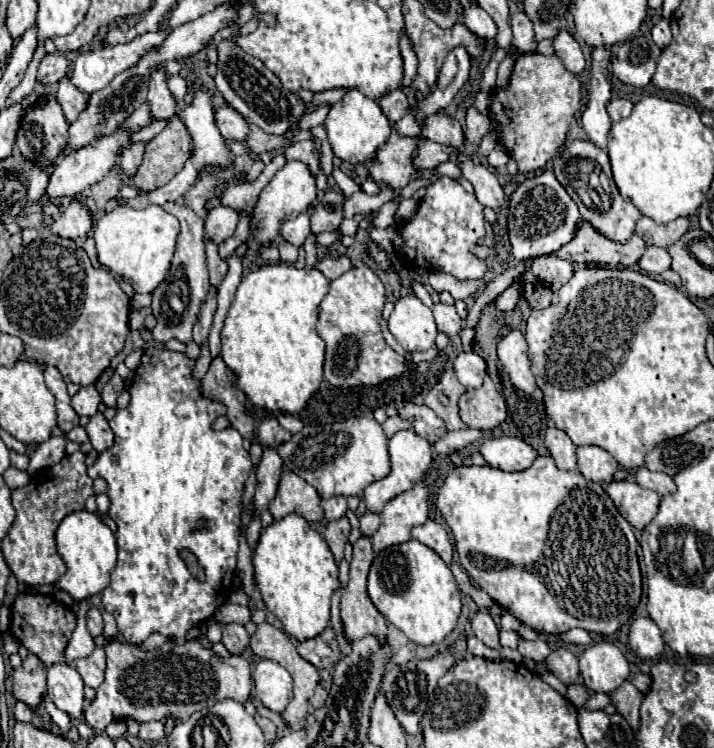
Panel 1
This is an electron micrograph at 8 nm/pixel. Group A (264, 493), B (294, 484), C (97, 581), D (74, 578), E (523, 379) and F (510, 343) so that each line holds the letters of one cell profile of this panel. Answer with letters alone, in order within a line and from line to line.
A
B
C D
E F

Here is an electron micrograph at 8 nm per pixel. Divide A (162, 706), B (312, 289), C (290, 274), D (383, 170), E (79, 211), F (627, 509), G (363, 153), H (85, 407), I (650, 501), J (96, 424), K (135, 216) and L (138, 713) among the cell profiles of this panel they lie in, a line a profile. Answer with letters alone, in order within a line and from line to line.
A L
B C
D
E
F I
G
H
J
K

